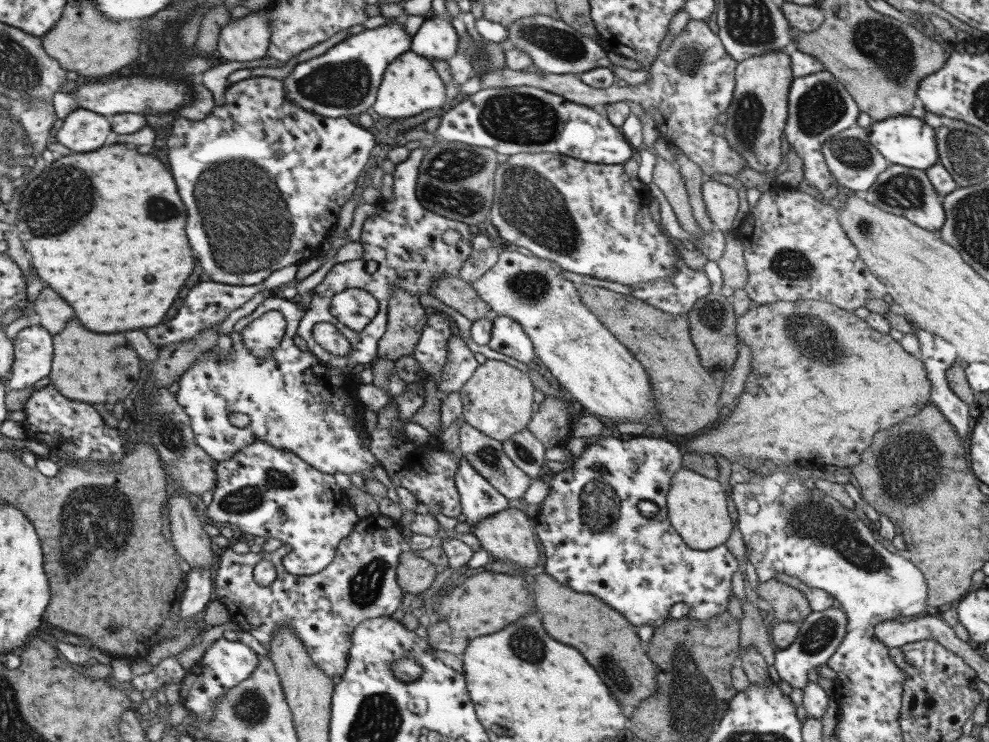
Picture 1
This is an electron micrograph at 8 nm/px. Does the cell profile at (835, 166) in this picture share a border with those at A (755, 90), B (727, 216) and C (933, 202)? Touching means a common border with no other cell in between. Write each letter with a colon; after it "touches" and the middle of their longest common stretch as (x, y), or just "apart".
A: apart
B: apart
C: touches (874, 179)

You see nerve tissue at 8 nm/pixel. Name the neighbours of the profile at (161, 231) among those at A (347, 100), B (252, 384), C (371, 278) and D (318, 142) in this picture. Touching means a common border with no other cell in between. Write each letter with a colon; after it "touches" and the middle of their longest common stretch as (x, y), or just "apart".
A: apart
B: apart
C: apart
D: touches (185, 213)

